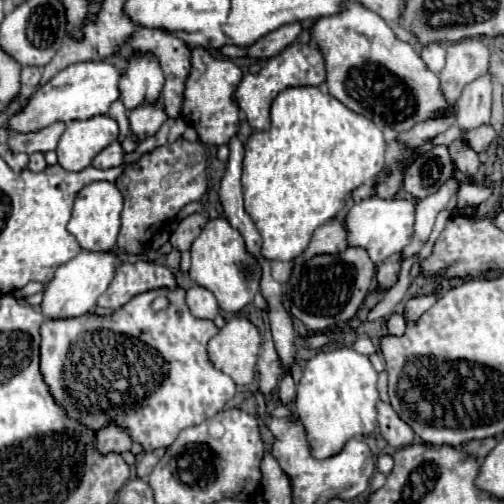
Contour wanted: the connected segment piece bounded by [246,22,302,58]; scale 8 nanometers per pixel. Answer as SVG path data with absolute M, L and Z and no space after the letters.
M298 22L286 24L266 36L262 36L252 46L248 46L246 54L248 54L248 58L272 58L280 50L284 50L288 44L292 44L300 32L302 32L302 24L298 24Z

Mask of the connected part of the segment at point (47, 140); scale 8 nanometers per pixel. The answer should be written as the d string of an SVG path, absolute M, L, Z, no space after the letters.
M56 122L56 124L50 124L42 130L36 130L36 132L14 132L6 146L10 152L26 152L26 154L34 154L34 152L48 152L48 150L56 150L56 144L58 144L58 138L62 136L64 132L64 124L62 122Z

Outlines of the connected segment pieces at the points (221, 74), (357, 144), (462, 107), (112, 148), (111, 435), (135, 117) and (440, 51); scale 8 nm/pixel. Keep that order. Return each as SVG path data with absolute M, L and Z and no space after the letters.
M194 48L190 52L190 64L192 64L190 78L186 82L182 98L182 118L188 126L192 126L198 132L200 142L214 146L228 144L230 138L234 138L240 128L240 110L232 94L242 78L242 72L234 62L214 58L204 48Z
M294 86L282 90L272 102L270 118L270 130L254 132L244 144L244 208L262 236L262 256L268 260L290 262L304 252L312 232L344 208L346 196L354 188L376 178L384 170L386 142L382 130L372 120L352 112L324 88L320 90L316 86Z
M490 74L480 76L468 88L464 88L460 100L456 102L458 126L462 130L474 130L490 122L490 104L492 104L492 82Z
M112 142L108 148L104 148L102 152L98 152L94 156L92 166L94 168L102 168L102 170L114 168L114 166L120 166L122 164L122 156L124 156L124 152L122 152L120 142Z
M108 424L96 434L96 448L100 454L110 454L110 452L126 452L130 450L132 440L128 440L128 432L118 428L116 424Z
M144 104L130 112L130 130L138 140L144 140L146 136L154 136L166 120L168 116L162 108L156 104Z
M426 44L422 50L420 50L420 56L426 64L426 68L434 74L440 72L440 68L444 68L444 60L446 60L446 48L442 44Z

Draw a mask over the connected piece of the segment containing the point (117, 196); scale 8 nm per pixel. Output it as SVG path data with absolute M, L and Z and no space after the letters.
M92 182L84 186L76 196L72 218L68 222L68 232L76 238L82 250L114 252L120 230L120 212L122 212L122 194L118 192L118 188L112 182Z

